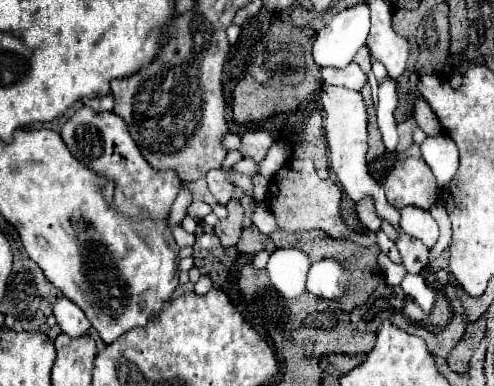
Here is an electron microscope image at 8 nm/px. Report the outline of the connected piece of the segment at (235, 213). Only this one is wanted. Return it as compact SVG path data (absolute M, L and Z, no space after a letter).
M230 199L226 209L228 209L228 217L214 225L214 233L218 235L222 247L234 247L240 239L240 233L242 233L244 209L236 199Z

